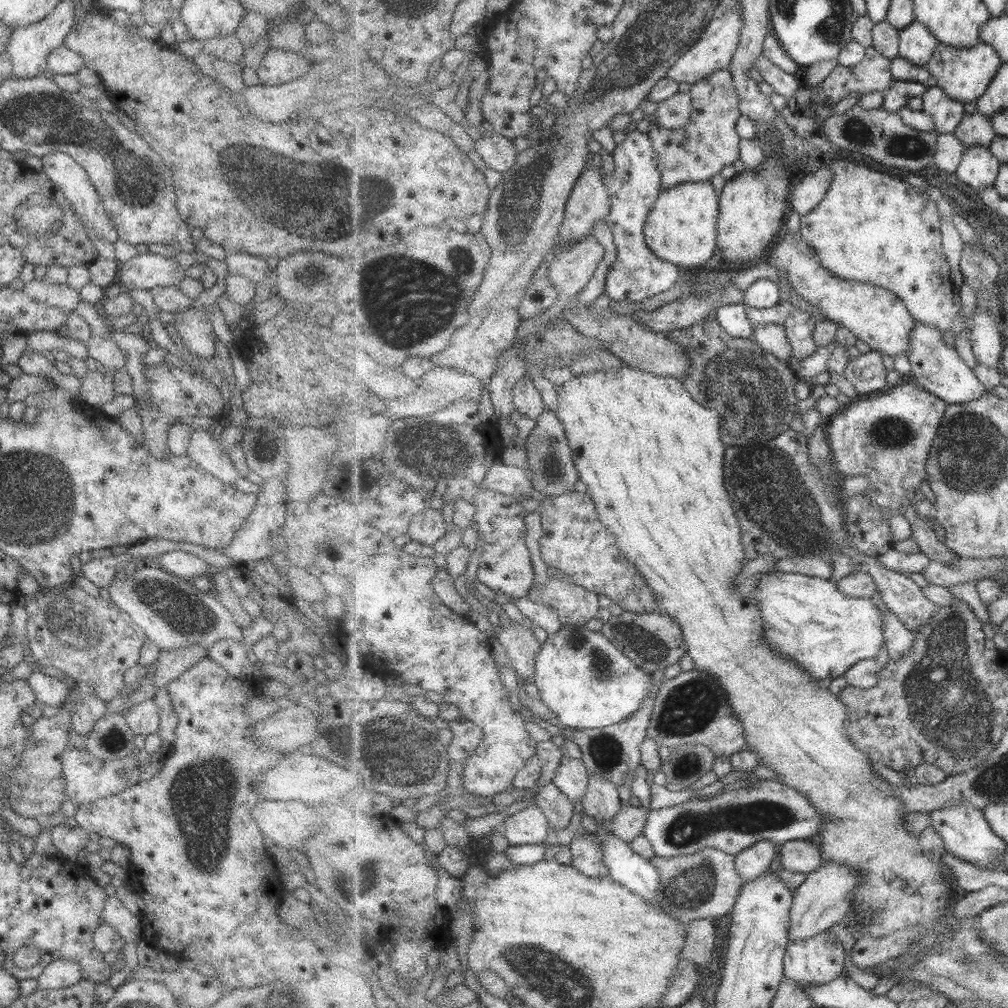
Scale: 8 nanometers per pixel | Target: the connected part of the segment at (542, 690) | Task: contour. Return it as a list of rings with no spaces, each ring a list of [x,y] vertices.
[[[565,623],[554,635],[548,635],[536,658],[535,686],[538,688],[540,698],[542,699],[543,703],[554,714],[556,714],[557,723],[559,725],[564,725],[578,730],[608,727],[612,724],[619,724],[621,721],[626,721],[634,712],[638,711],[643,699],[649,695],[649,690],[653,690],[653,686],[655,686],[655,677],[655,675],[647,675],[645,670],[625,656],[623,651],[617,648],[615,644],[613,644],[613,641],[610,641],[602,631],[592,631],[585,625]]]

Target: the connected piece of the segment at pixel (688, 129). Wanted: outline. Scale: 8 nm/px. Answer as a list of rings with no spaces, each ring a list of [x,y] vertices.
[[[730,69],[715,72],[693,84],[690,94],[694,108],[691,124],[679,130],[667,130],[657,125],[650,128],[649,136],[659,155],[663,190],[688,182],[710,181],[725,165],[740,158],[742,137],[737,133],[737,121],[743,115]]]

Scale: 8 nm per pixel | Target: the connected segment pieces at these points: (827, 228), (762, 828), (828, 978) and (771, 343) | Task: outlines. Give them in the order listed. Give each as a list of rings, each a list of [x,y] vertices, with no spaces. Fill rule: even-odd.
[[[831,156],[823,158],[823,163],[826,162],[836,177],[825,201],[814,212],[801,217],[799,230],[807,242],[815,247],[822,263],[845,280],[863,281],[894,292],[906,302],[916,321],[934,326],[943,333],[952,330],[955,338],[967,328],[967,336],[971,336],[973,313],[966,323],[961,321],[961,294],[951,282],[951,268],[947,256],[943,254],[942,217],[937,204],[921,194],[917,187],[881,171]]]
[[[765,779],[754,787],[721,793],[706,801],[691,798],[675,806],[652,810],[644,835],[663,858],[695,854],[707,848],[740,853],[760,840],[772,840],[779,845],[795,839],[816,838],[825,816],[815,807],[796,788]]]
[[[832,931],[820,932],[817,936],[790,942],[785,958],[784,969],[787,980],[799,986],[820,985],[831,982],[844,974],[845,962],[850,952]]]
[[[756,324],[753,340],[781,361],[788,362],[792,357],[792,345],[784,325]]]

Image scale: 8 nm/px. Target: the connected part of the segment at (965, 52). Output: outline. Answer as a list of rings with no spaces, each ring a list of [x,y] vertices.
[[[981,41],[975,48],[955,48],[940,43],[928,64],[928,70],[937,78],[937,86],[945,91],[949,98],[966,102],[977,102],[990,88],[993,80],[998,76],[1002,68],[1001,56],[997,49]]]

